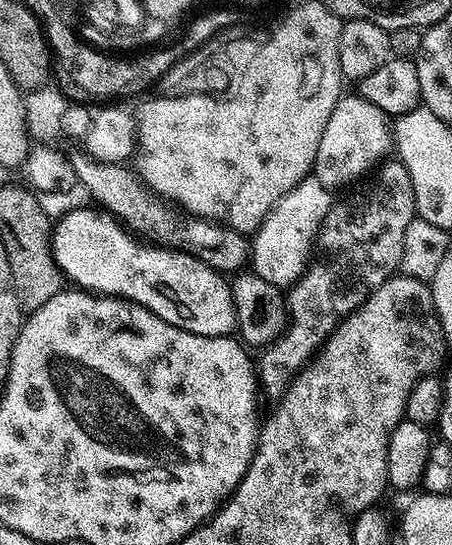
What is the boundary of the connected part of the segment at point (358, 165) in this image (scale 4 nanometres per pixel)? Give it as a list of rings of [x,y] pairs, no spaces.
[[[343,95],[335,103],[335,111],[331,111],[331,119],[327,119],[327,127],[323,127],[323,139],[319,139],[319,151],[315,151],[315,163],[313,164],[312,176],[317,177],[319,183],[323,183],[323,187],[330,191],[338,191],[337,189],[343,188],[344,185],[349,185],[352,181],[359,180],[364,173],[366,173],[366,175],[372,174],[374,170],[386,160],[387,154],[385,154],[385,152],[387,152],[388,149],[390,152],[391,149],[391,118],[389,114],[379,111],[379,107],[375,107],[375,103],[367,103],[367,101],[359,95],[352,96],[353,97]]]

